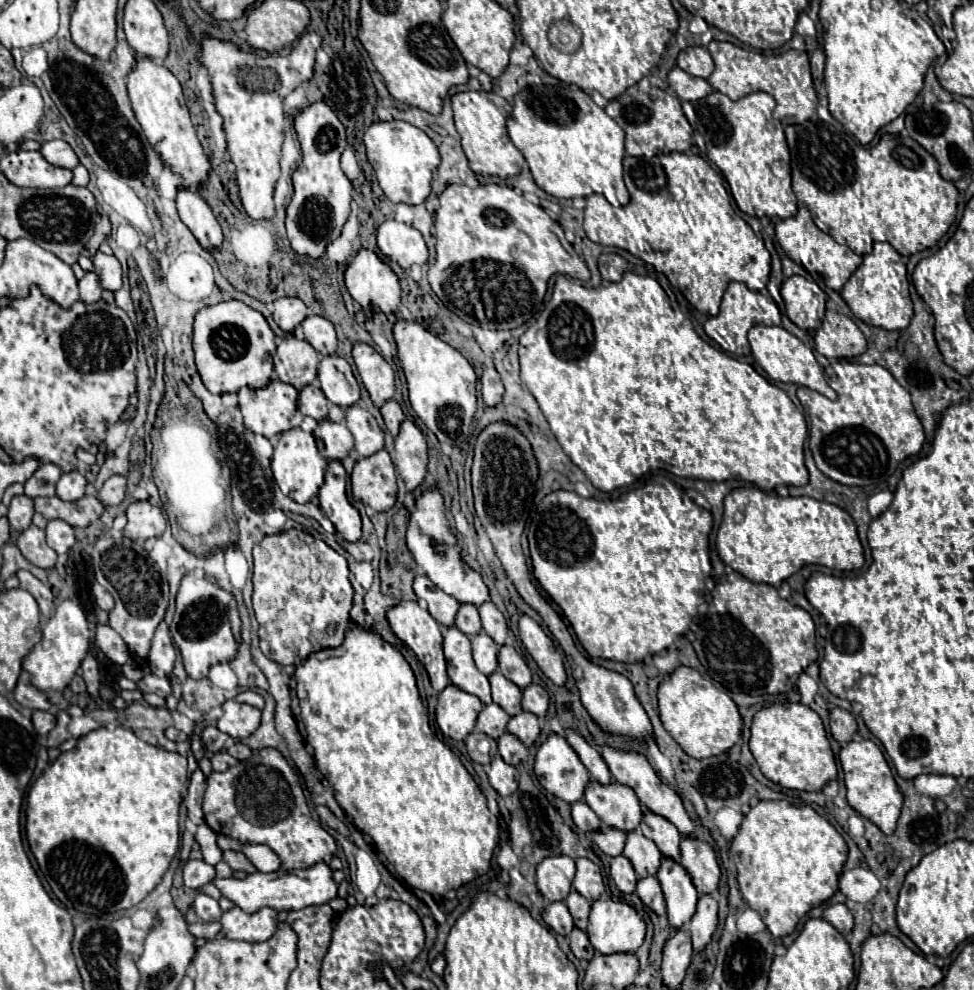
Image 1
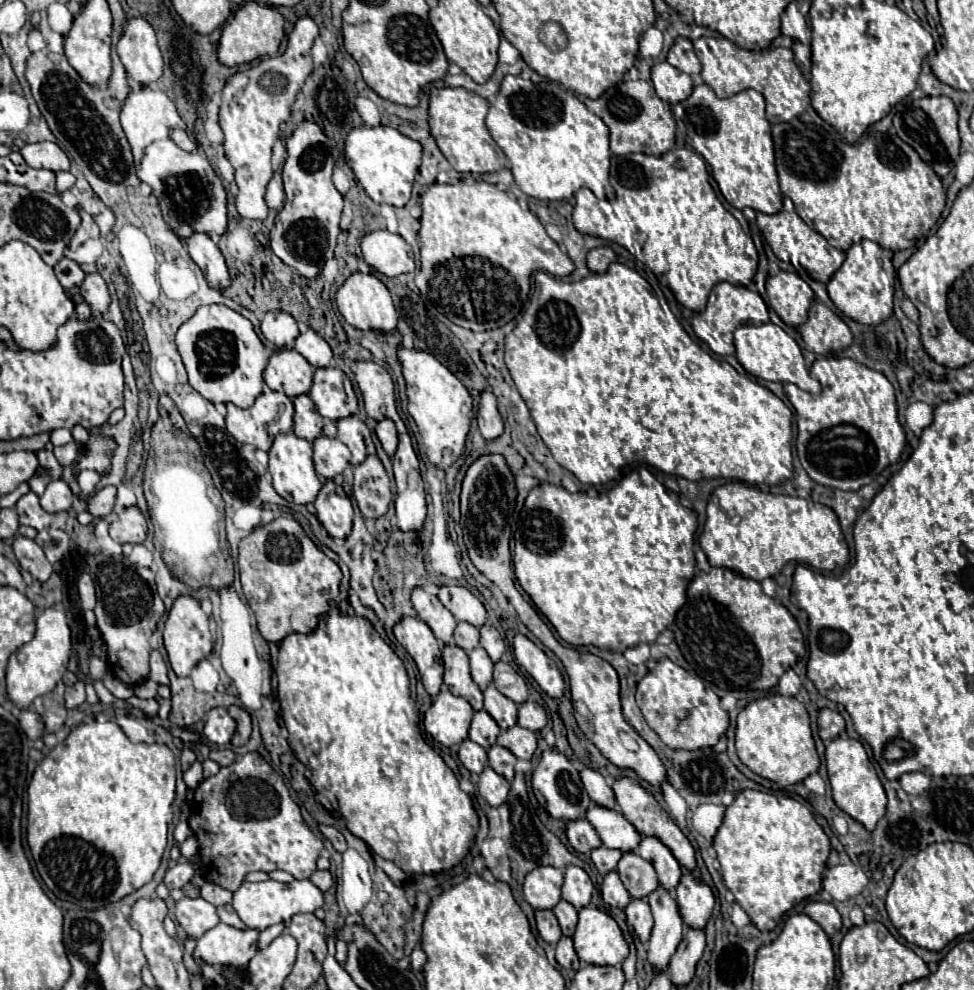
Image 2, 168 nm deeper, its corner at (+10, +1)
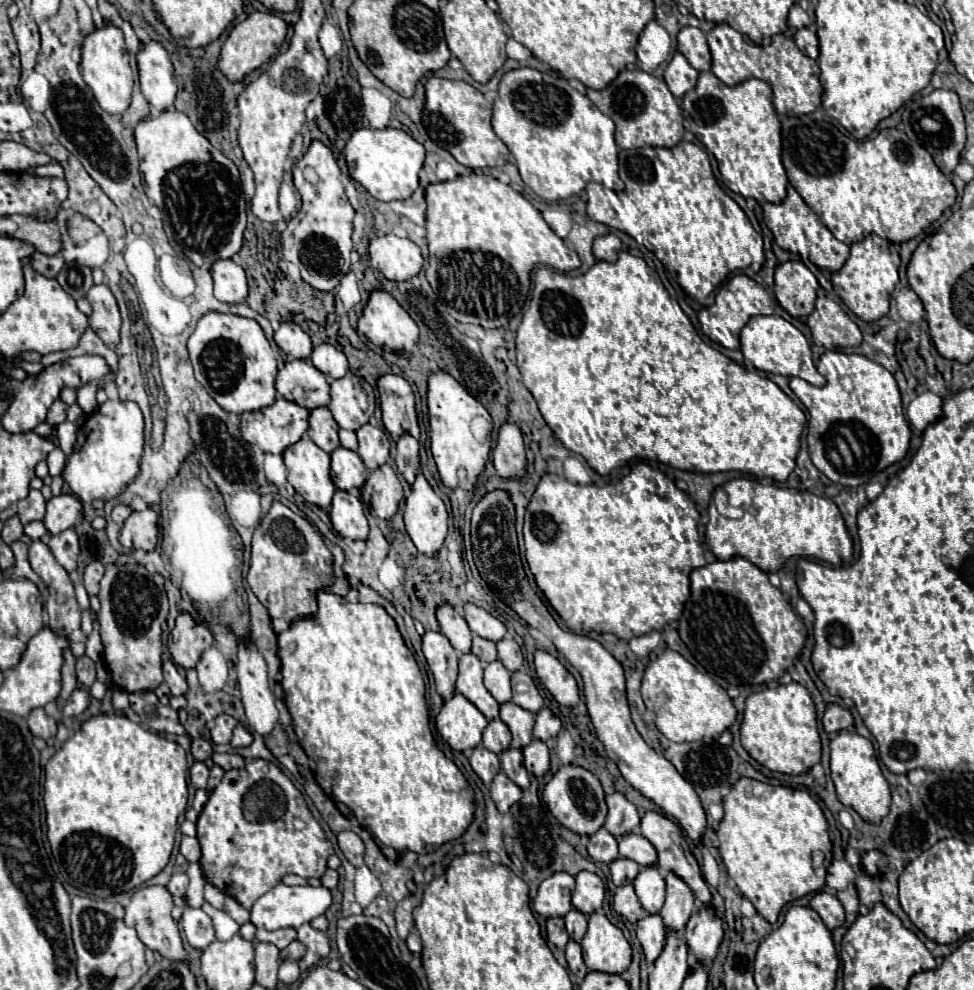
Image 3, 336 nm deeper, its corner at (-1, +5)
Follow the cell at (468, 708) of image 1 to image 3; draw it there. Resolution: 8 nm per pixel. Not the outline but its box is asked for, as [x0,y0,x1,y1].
[436,692,488,750]

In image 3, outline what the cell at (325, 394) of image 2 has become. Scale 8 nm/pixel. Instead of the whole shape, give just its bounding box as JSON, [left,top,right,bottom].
[328,374,374,430]

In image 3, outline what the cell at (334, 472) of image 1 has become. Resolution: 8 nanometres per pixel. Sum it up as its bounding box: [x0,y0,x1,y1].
[330,490,368,540]

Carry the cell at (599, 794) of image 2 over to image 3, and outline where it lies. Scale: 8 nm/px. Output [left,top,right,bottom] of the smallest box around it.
[606,790,640,838]

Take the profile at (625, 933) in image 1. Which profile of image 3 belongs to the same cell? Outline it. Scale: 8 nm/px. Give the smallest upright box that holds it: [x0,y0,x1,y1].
[580,912,632,974]

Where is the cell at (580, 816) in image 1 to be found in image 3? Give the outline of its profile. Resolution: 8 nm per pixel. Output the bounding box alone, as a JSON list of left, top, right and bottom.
[588,826,618,862]

